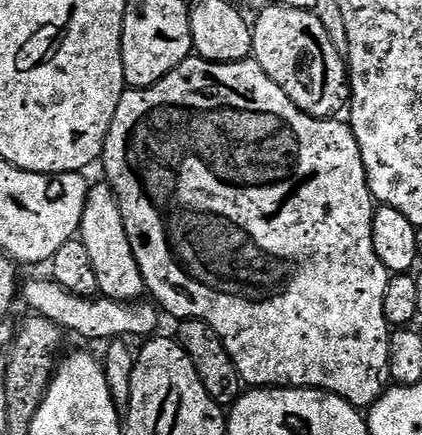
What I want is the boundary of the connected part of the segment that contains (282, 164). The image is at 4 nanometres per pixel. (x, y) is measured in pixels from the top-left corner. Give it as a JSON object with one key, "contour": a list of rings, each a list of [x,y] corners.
{"contour":[[[190,58],[185,60],[178,68],[171,70],[157,84],[152,84],[150,88],[135,88],[127,90],[121,95],[119,106],[115,110],[115,118],[109,123],[109,133],[105,135],[105,150],[103,153],[103,165],[105,164],[105,176],[114,196],[117,197],[117,204],[121,207],[121,217],[127,230],[127,238],[131,242],[131,250],[135,254],[135,262],[143,274],[143,282],[148,295],[162,309],[165,308],[171,315],[177,316],[178,321],[183,320],[202,320],[208,328],[213,331],[223,342],[231,362],[235,366],[237,375],[241,377],[246,385],[253,388],[322,388],[324,392],[330,392],[336,396],[342,396],[346,402],[358,410],[368,410],[373,403],[381,396],[383,385],[387,380],[389,371],[389,338],[391,335],[391,325],[385,321],[383,314],[383,298],[391,279],[389,269],[379,262],[379,254],[375,254],[373,245],[373,213],[375,211],[375,201],[369,189],[369,179],[365,173],[365,158],[361,155],[361,147],[357,141],[357,133],[353,131],[348,123],[340,124],[337,118],[322,118],[319,116],[309,116],[285,93],[278,84],[269,77],[257,65],[256,60],[232,60],[229,64],[216,64],[213,60],[203,60],[200,58]]]}

